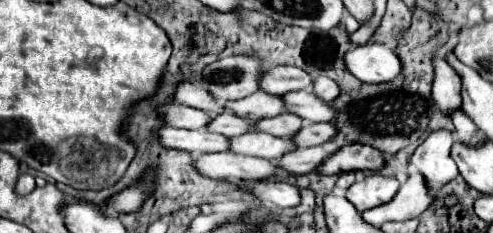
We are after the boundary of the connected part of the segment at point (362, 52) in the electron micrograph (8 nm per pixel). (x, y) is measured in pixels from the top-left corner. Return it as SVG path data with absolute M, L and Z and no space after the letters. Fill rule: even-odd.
M367 43L351 49L345 55L347 69L365 83L385 83L397 77L403 69L399 55L381 43Z

